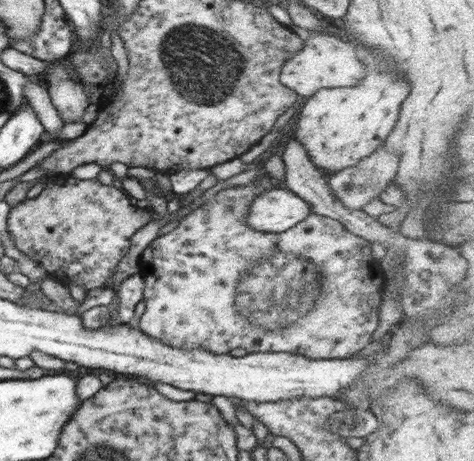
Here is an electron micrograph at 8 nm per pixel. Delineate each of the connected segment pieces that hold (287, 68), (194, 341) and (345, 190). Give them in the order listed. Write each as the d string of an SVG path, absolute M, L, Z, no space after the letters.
M335 32L330 35L312 33L303 41L303 47L282 65L278 78L296 94L310 98L317 90L354 86L360 84L362 76L365 77L365 66L357 57L355 47L339 38Z
M257 181L246 186L236 185L216 193L213 198L200 207L195 207L191 217L182 218L179 227L157 237L141 253L140 275L146 282L143 286L143 301L146 305L139 321L139 329L148 336L176 348L194 350L204 348L214 354L226 354L234 348L244 348L248 353L288 352L304 354L314 359L347 359L362 350L372 340L372 334L378 328L378 313L380 312L384 284L380 263L372 257L371 244L350 233L344 225L334 218L310 213L304 222L294 229L282 233L266 233L250 229L245 216L254 197L264 192L264 187L256 186Z
M384 146L358 161L353 167L336 171L328 180L333 195L348 208L362 207L385 190L396 176L399 154Z

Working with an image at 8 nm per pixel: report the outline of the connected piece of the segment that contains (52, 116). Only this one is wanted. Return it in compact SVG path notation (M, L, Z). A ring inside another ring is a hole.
M30 78L30 81L25 84L23 93L43 124L44 130L52 134L54 139L58 138L55 132L59 131L65 122L61 119L56 107L51 103L49 89L46 89L40 80Z

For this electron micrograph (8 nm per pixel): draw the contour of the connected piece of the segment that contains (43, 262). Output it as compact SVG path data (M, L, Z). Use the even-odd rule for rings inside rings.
M59 175L49 179L38 196L26 198L11 207L7 223L16 249L34 263L38 263L38 267L42 267L45 275L61 280L64 284L77 284L86 292L90 292L94 288L107 288L110 277L114 275L114 269L130 252L131 237L140 228L146 227L151 220L150 212L132 206L128 196L124 194L124 189L104 185L98 179L80 180L69 175ZM50 196L56 196L56 204L60 204L52 206L60 208L54 212L66 212L66 214L48 214L52 212L48 206Z

